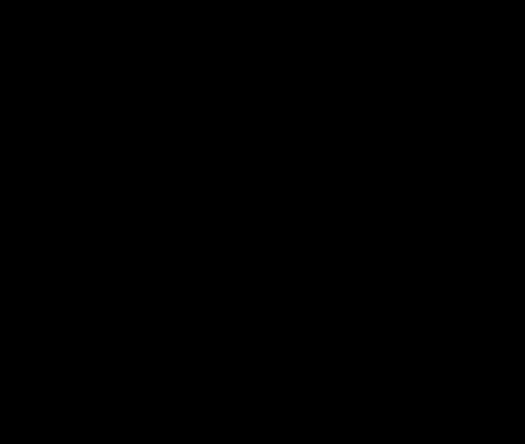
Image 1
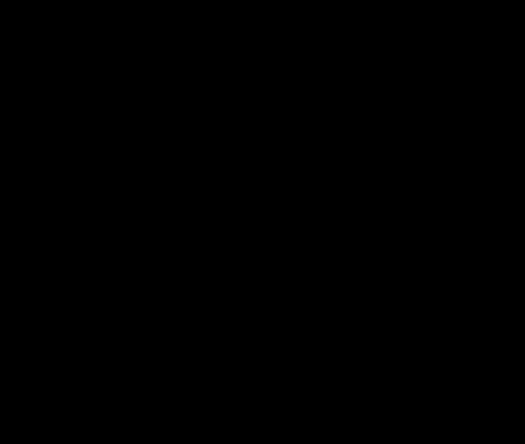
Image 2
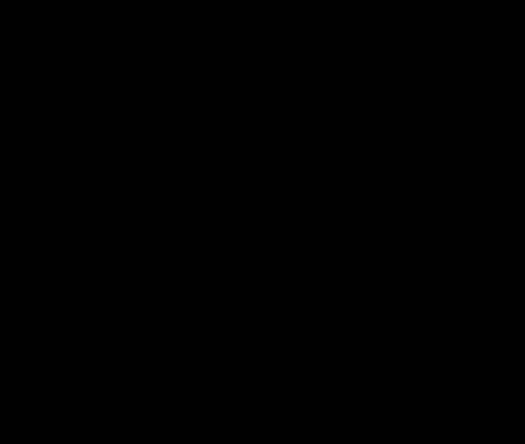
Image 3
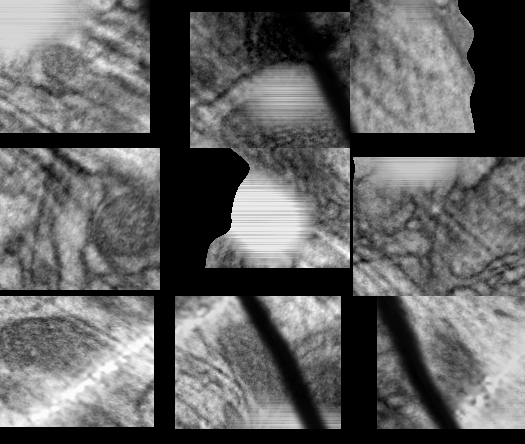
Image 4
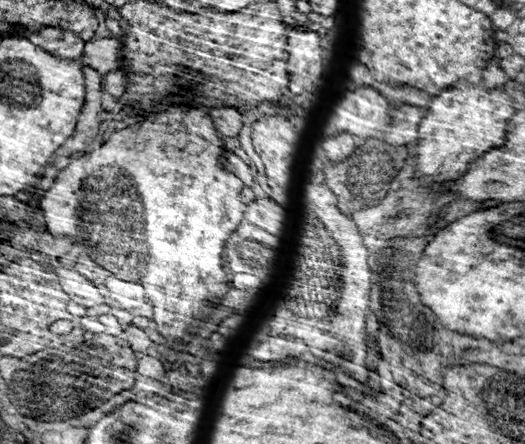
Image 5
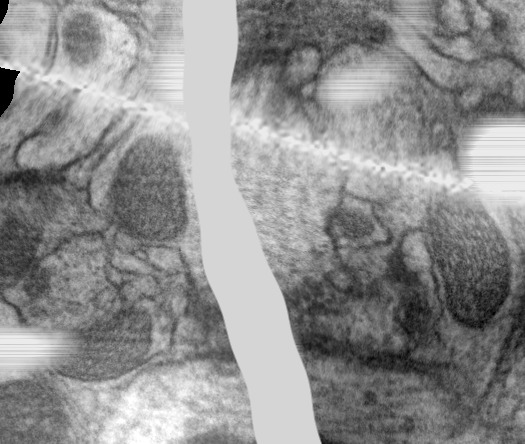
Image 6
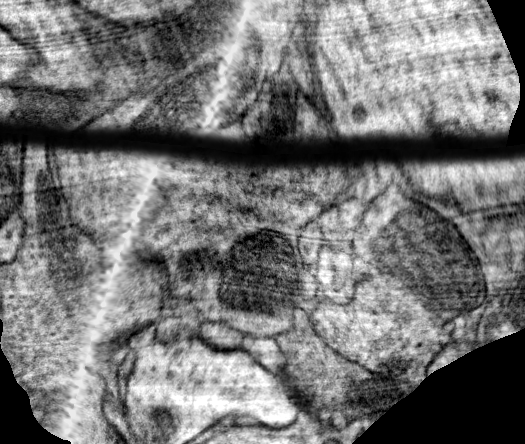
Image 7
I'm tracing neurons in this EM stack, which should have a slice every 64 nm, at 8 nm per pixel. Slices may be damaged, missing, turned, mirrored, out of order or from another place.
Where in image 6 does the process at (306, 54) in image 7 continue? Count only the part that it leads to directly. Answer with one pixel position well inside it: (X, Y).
(432, 353)

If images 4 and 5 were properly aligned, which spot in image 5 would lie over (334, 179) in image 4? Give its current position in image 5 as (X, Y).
(149, 112)

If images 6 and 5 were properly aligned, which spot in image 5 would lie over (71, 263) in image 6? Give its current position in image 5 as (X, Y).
(21, 288)

